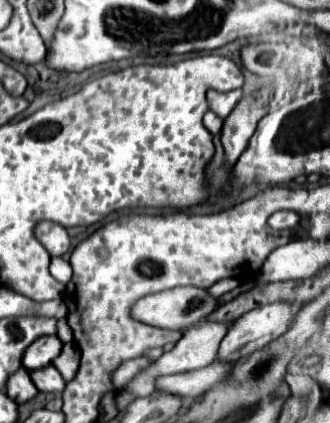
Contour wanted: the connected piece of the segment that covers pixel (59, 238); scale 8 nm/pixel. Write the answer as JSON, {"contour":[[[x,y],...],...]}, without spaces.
{"contour":[[[49,221],[39,223],[35,229],[35,235],[51,257],[61,257],[69,251],[69,235],[67,235],[65,227],[61,227],[57,223],[49,223]]]}

